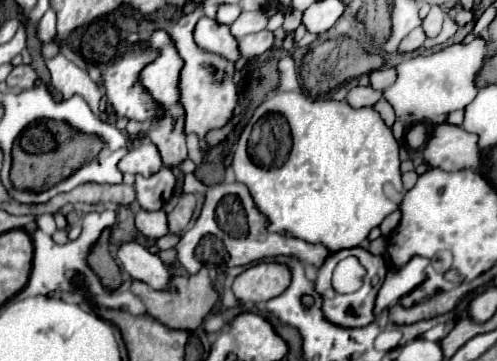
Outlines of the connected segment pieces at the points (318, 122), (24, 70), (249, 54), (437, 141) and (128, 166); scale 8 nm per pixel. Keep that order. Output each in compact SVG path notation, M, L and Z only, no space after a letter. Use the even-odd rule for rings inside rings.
M283 91L267 97L255 111L253 119L261 119L265 113L281 113L291 127L293 149L285 165L277 169L257 167L247 155L249 127L241 133L232 156L231 168L236 180L245 183L255 207L269 223L269 231L289 233L307 243L319 243L329 251L339 251L347 247L361 245L373 227L399 207L399 197L403 193L401 171L399 171L399 145L391 129L383 123L381 115L371 107L353 109L345 101L311 99L297 91Z
M17 65L7 77L7 85L17 89L31 89L35 87L35 83L37 83L37 73L33 71L31 65Z
M267 29L253 33L253 35L245 35L239 39L239 51L241 51L241 57L245 57L245 59L259 57L265 51L269 51L271 47L273 47L273 35Z
M447 119L443 123L431 125L429 139L421 153L429 167L439 167L445 171L481 167L477 135L467 133L459 125L447 123Z
M145 143L145 145L131 149L119 161L121 173L133 173L133 175L145 175L145 177L157 173L161 167L163 167L161 155L159 155L157 147L153 147L153 143Z

